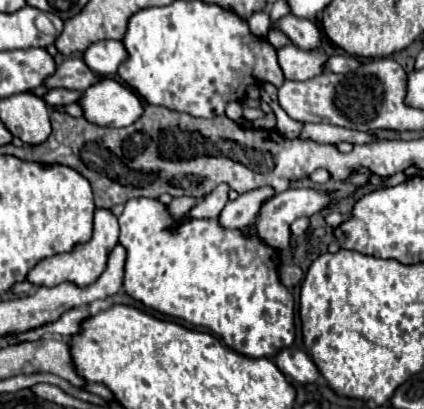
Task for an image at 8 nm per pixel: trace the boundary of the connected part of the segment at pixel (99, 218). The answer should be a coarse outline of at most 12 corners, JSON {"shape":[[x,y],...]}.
{"shape":[[96,209],[92,239],[30,269],[34,287],[78,287],[104,273],[118,219]]}

